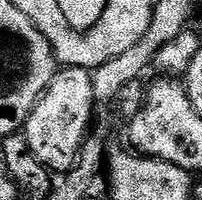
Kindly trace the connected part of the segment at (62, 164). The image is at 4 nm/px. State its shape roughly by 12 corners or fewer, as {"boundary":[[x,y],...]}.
{"boundary":[[57,68],[22,130],[34,159],[67,172],[95,103],[89,70]]}

